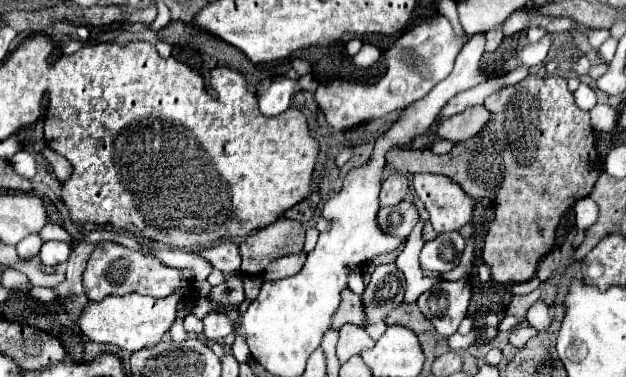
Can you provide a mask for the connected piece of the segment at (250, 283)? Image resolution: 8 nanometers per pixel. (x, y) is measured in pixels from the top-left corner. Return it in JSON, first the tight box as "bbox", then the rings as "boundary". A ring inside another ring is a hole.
{"bbox":[243,275,263,301],"boundary":[[[243,275],[243,285],[245,285],[245,289],[249,289],[249,293],[245,297],[249,301],[253,301],[257,297],[261,283],[263,283],[263,277],[247,277],[247,275]]]}

